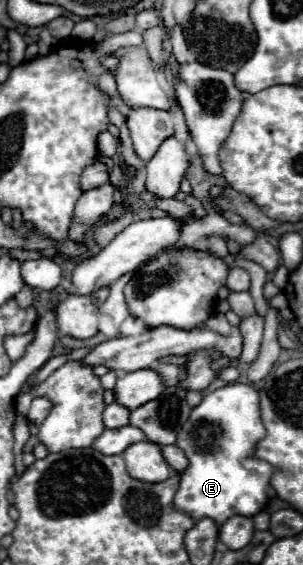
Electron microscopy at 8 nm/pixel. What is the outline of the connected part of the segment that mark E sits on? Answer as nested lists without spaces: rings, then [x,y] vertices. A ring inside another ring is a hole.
[[[234,382],[226,384],[202,398],[192,410],[188,424],[180,430],[176,446],[180,446],[190,466],[182,472],[174,506],[190,514],[194,520],[212,518],[224,524],[230,516],[254,516],[266,504],[266,488],[274,468],[268,462],[252,458],[254,446],[264,438],[260,420],[260,396],[254,386]]]

